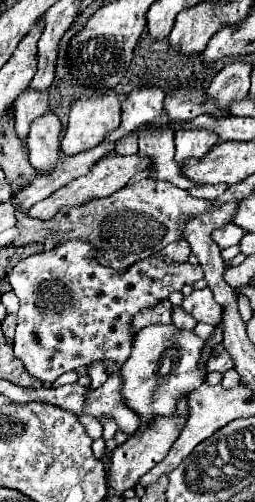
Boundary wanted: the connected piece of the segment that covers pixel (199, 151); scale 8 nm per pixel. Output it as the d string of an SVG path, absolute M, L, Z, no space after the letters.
M180 130L176 134L176 162L182 166L186 160L204 158L220 138L214 132L206 130Z

